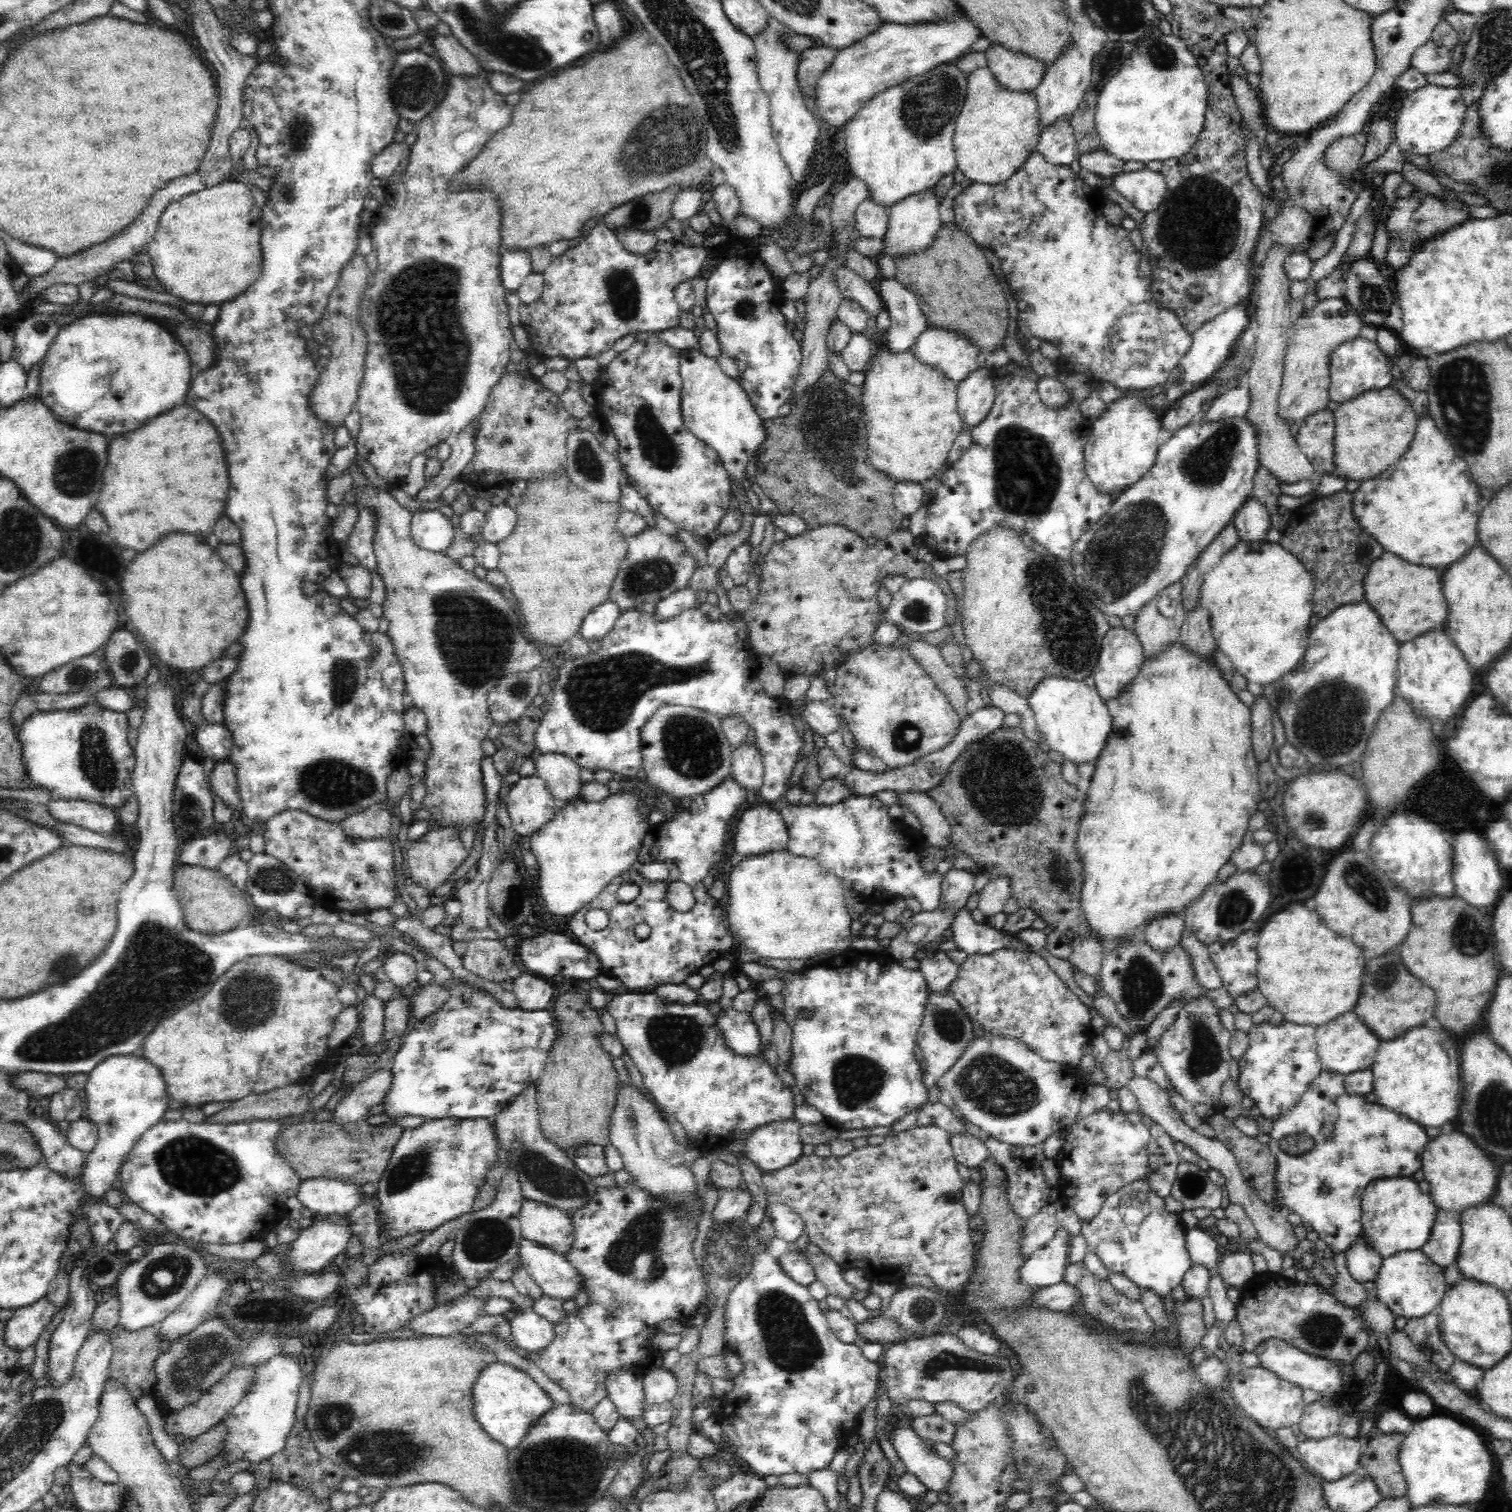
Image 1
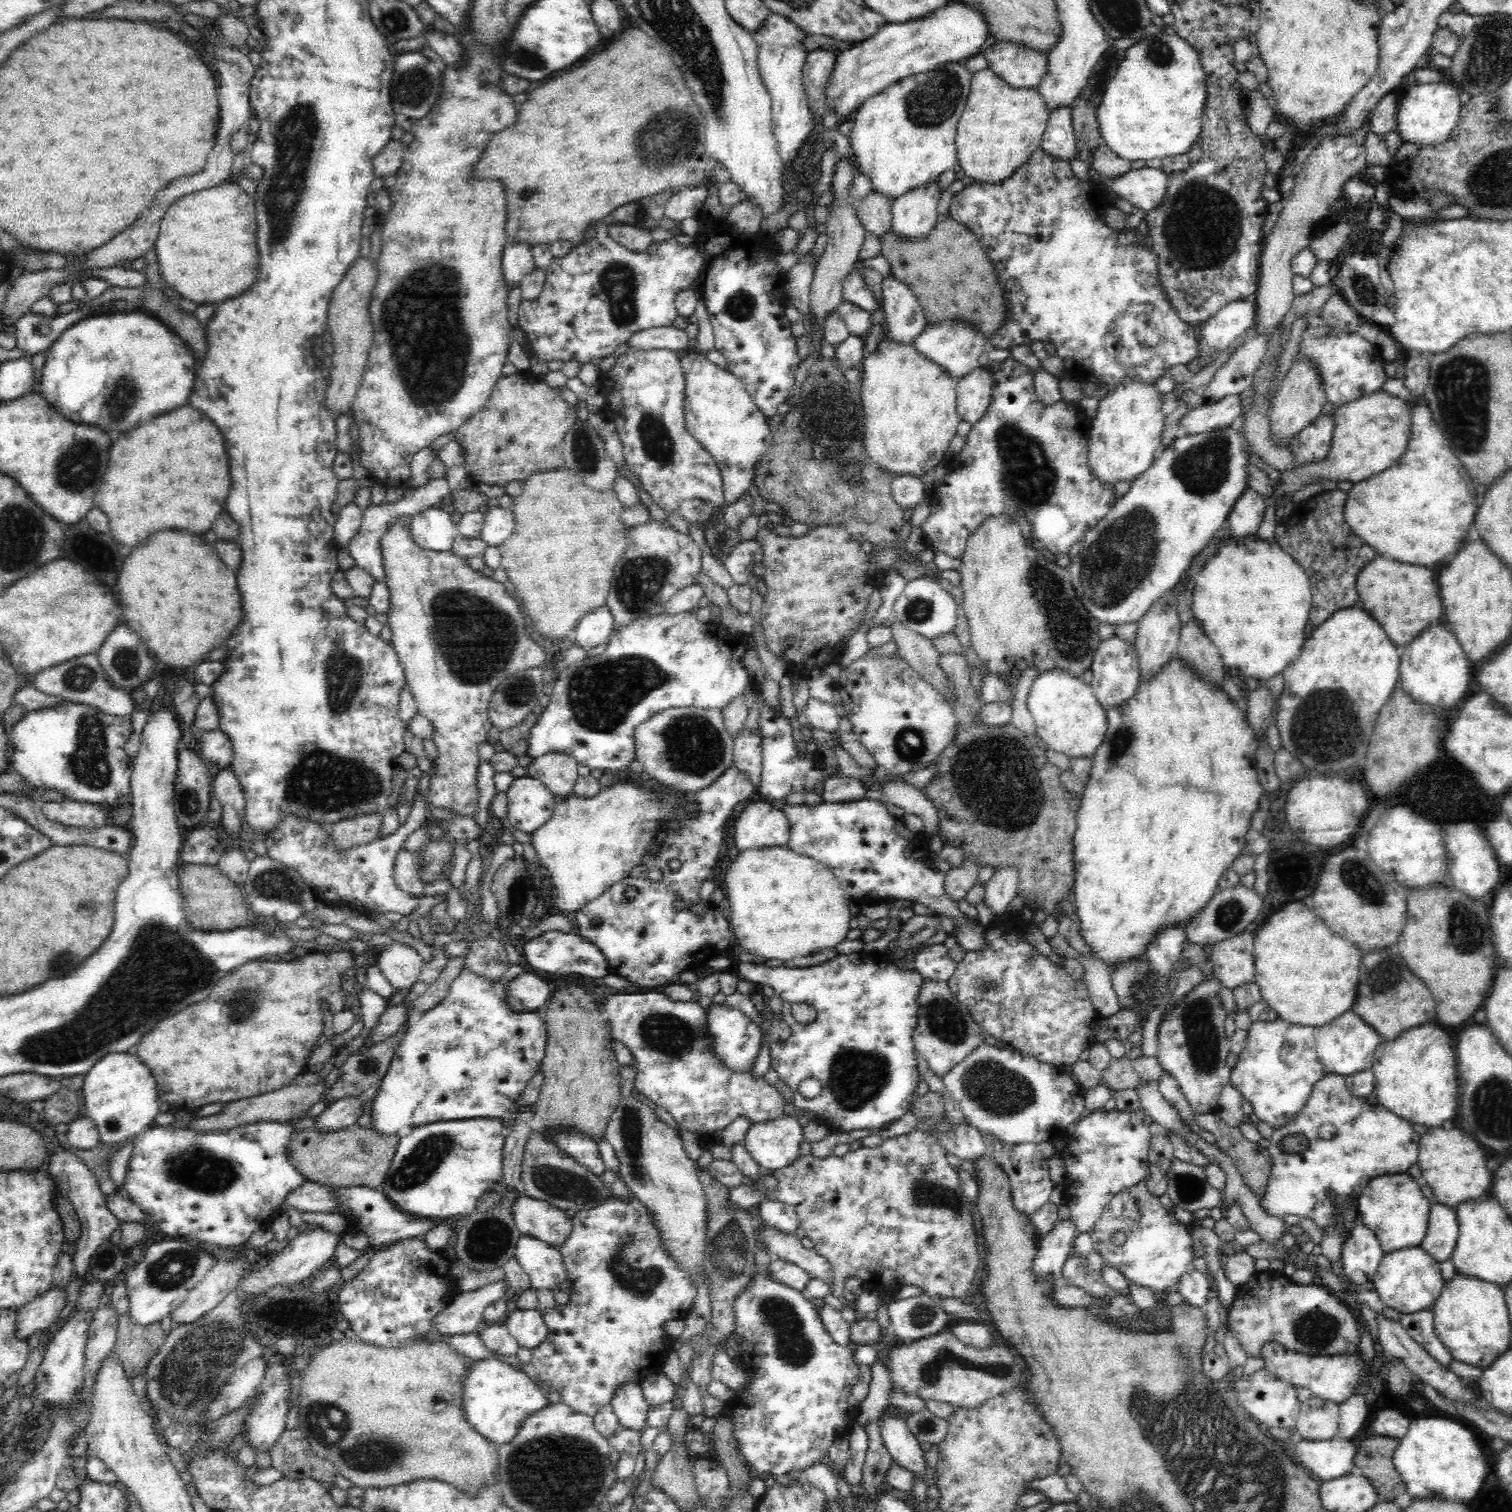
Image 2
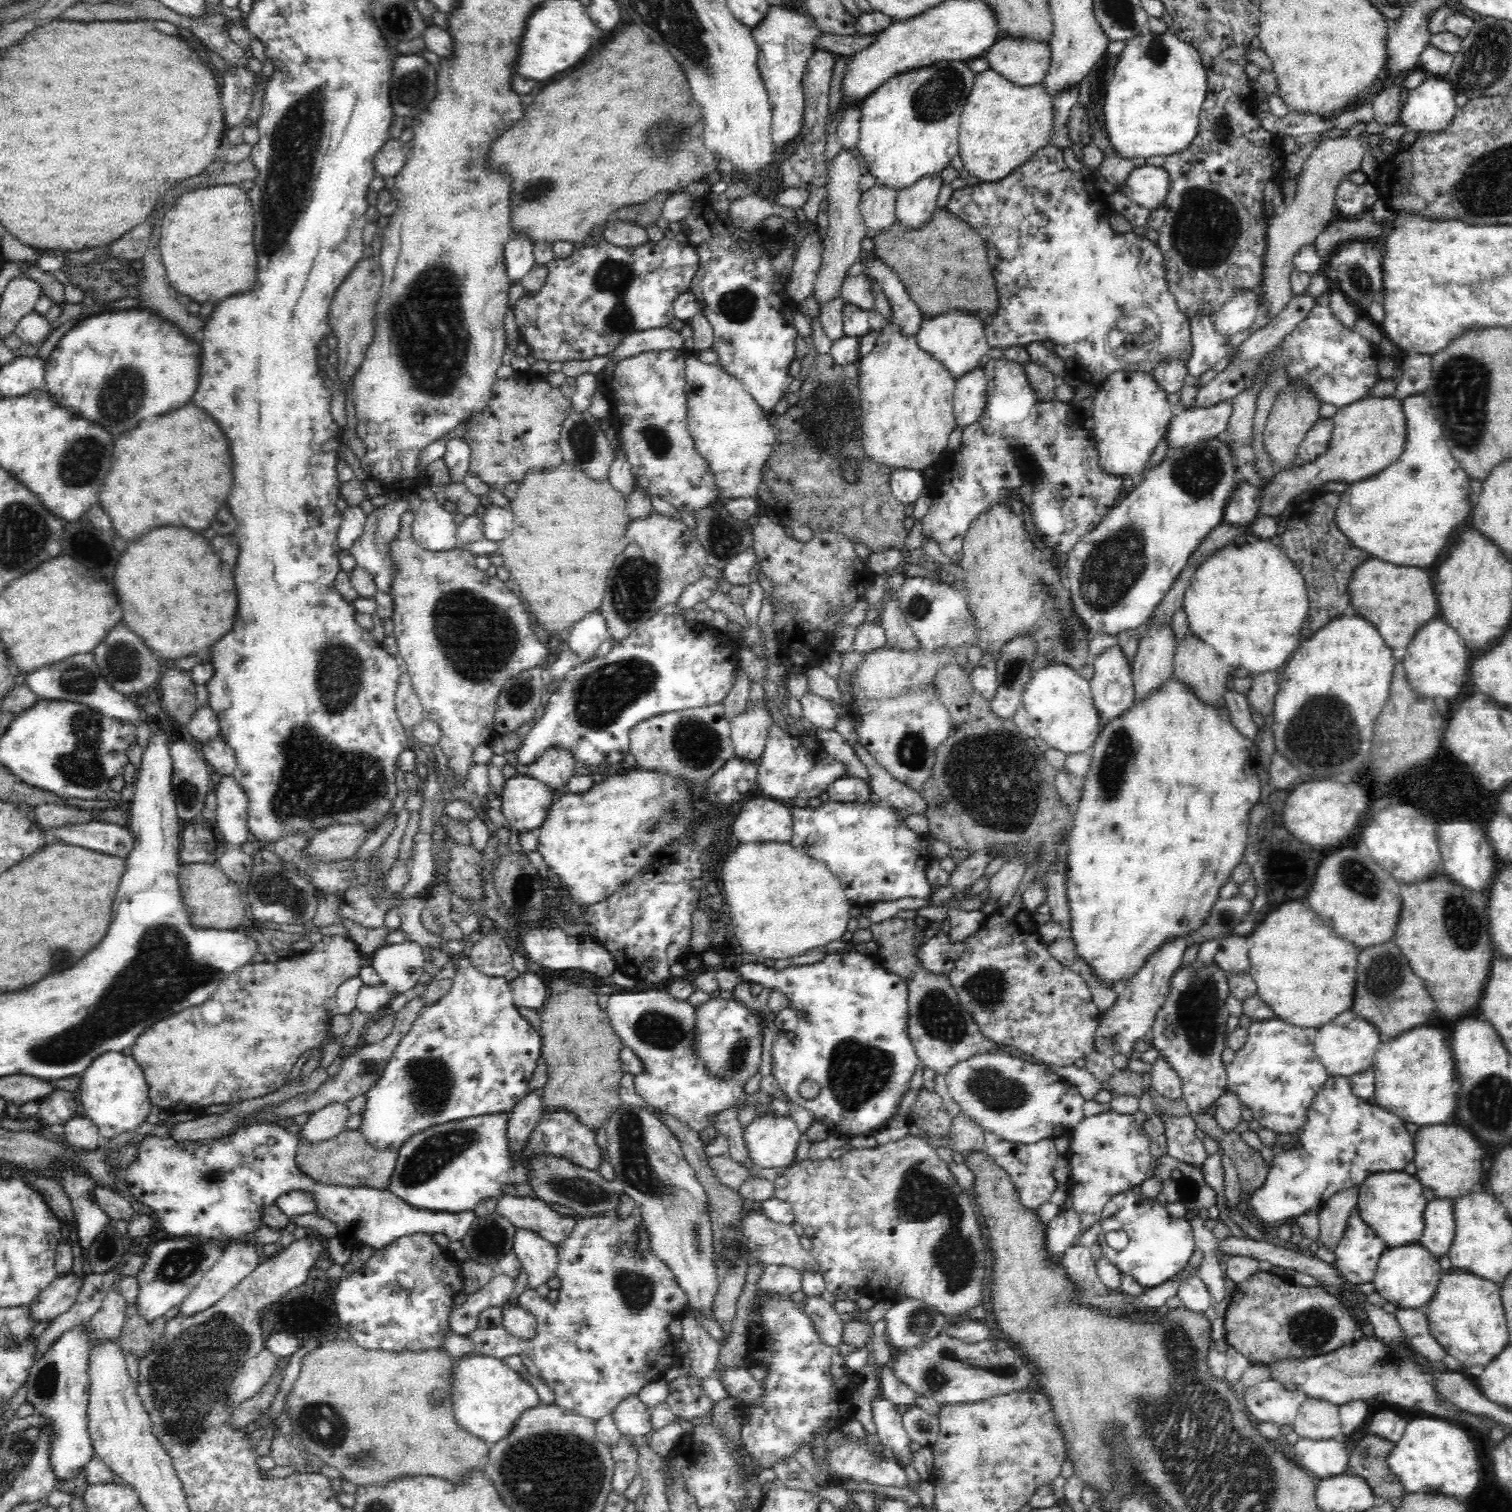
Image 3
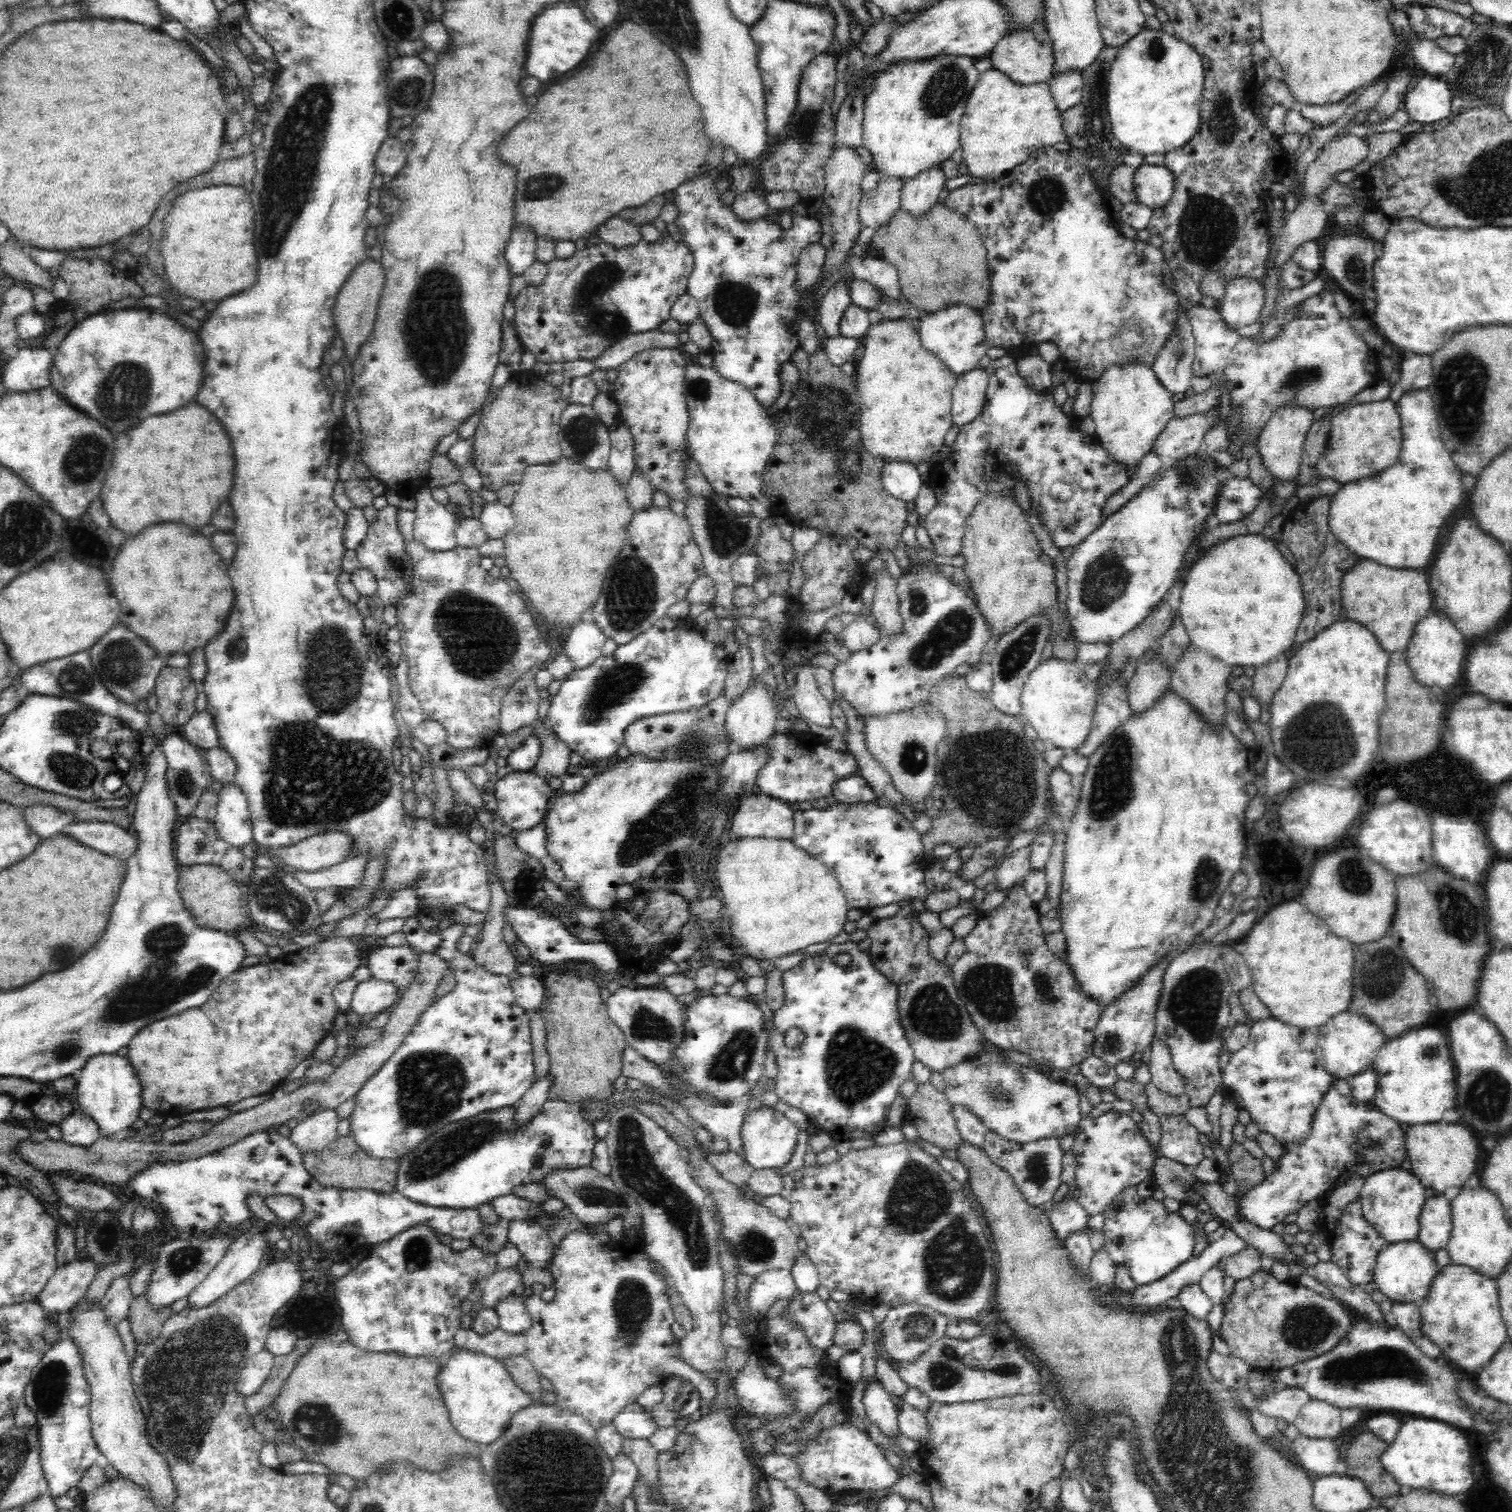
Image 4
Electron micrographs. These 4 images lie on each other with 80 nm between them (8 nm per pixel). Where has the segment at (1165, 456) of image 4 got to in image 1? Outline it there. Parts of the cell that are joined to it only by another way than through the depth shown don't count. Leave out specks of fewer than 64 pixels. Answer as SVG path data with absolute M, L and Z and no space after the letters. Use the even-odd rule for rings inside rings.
M1246 377L1238 388L1226 391L1212 400L1208 410L1204 412L1200 410L1196 420L1216 421L1228 417L1245 418L1249 404L1249 378Z

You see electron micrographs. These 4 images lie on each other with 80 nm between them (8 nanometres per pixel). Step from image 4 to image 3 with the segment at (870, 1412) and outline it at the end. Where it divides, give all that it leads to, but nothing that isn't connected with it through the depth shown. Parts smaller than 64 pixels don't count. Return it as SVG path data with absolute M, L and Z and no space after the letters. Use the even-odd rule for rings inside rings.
M877 1391L870 1400L870 1411L872 1411L875 1434L878 1435L880 1442L900 1458L902 1466L908 1466L910 1462L908 1458L912 1452L908 1447L910 1439L902 1425L901 1410Z

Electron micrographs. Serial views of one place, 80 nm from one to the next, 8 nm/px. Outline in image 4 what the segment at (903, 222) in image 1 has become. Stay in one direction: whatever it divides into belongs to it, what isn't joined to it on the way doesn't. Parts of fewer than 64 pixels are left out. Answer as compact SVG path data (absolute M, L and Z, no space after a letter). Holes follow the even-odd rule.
M938 167L920 172L903 186L900 206L914 216L928 212L932 205L939 202L946 180L946 175Z

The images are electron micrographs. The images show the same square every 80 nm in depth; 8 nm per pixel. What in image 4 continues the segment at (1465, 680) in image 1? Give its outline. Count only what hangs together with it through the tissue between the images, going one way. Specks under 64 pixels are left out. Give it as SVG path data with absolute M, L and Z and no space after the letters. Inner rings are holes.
M1432 610L1424 616L1424 620L1420 620L1420 624L1416 624L1407 646L1408 650L1404 651L1408 658L1408 666L1412 668L1413 678L1418 683L1426 687L1440 686L1442 690L1448 690L1460 680L1462 676L1460 664L1462 664L1462 658L1466 658L1466 640L1458 632L1454 623L1439 610L1436 612Z

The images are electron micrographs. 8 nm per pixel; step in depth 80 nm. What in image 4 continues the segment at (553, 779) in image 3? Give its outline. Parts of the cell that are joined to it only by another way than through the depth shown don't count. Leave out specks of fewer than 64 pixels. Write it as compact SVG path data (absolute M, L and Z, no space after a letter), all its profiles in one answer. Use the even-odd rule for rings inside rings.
M538 719L533 726L532 734L542 741L540 756L532 772L536 772L543 779L550 776L566 775L566 768L570 766L570 747L557 738L552 731L546 730L545 720Z

